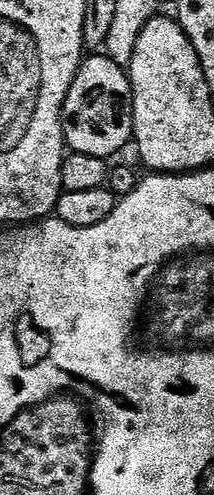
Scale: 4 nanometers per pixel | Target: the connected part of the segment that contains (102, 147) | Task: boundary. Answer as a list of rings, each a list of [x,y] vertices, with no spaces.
[[[93,53],[82,62],[65,98],[61,124],[70,152],[90,154],[104,160],[130,146],[133,139],[133,87],[126,68],[104,54]]]

